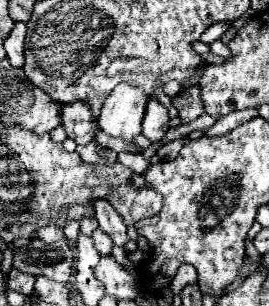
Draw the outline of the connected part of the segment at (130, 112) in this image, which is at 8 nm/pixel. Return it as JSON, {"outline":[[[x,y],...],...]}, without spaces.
{"outline":[[[122,82],[112,90],[102,106],[102,114],[98,116],[100,130],[132,144],[132,138],[142,132],[142,118],[146,114],[148,100],[150,96],[138,86]]]}

